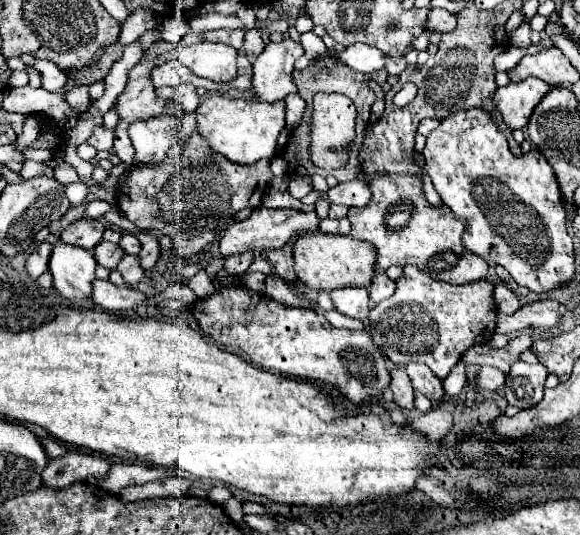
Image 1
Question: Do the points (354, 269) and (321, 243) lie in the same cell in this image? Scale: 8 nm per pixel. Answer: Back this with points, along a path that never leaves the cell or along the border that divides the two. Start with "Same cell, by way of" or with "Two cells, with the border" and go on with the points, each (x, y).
Same cell, by way of (351, 263)

